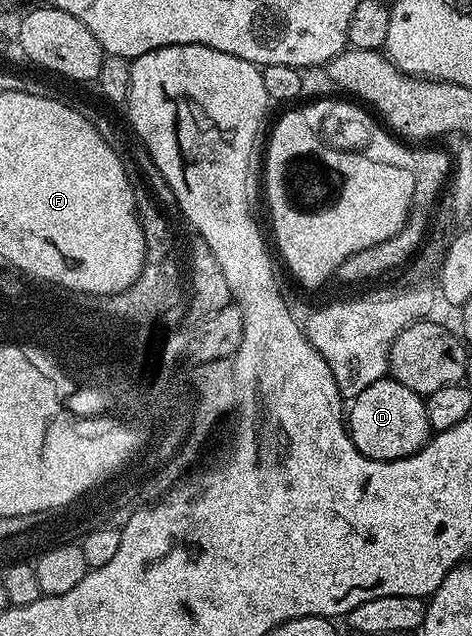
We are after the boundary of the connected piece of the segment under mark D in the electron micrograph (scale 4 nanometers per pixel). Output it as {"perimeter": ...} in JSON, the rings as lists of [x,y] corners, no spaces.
{"perimeter":[[[383,379],[372,383],[349,402],[348,428],[356,451],[360,451],[368,459],[377,461],[395,461],[410,457],[420,452],[432,436],[432,430],[426,418],[425,400],[420,399],[416,391],[404,387],[404,383],[393,379]]]}

